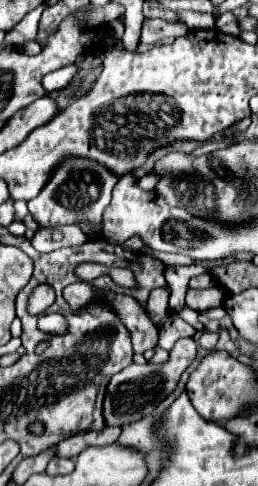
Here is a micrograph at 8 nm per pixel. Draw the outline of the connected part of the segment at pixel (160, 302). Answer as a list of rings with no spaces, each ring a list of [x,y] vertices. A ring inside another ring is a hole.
[[[151,290],[149,294],[149,300],[147,300],[147,310],[149,314],[153,316],[153,322],[157,324],[157,328],[161,328],[165,324],[165,320],[169,318],[169,312],[167,312],[167,302],[169,302],[169,290]]]

